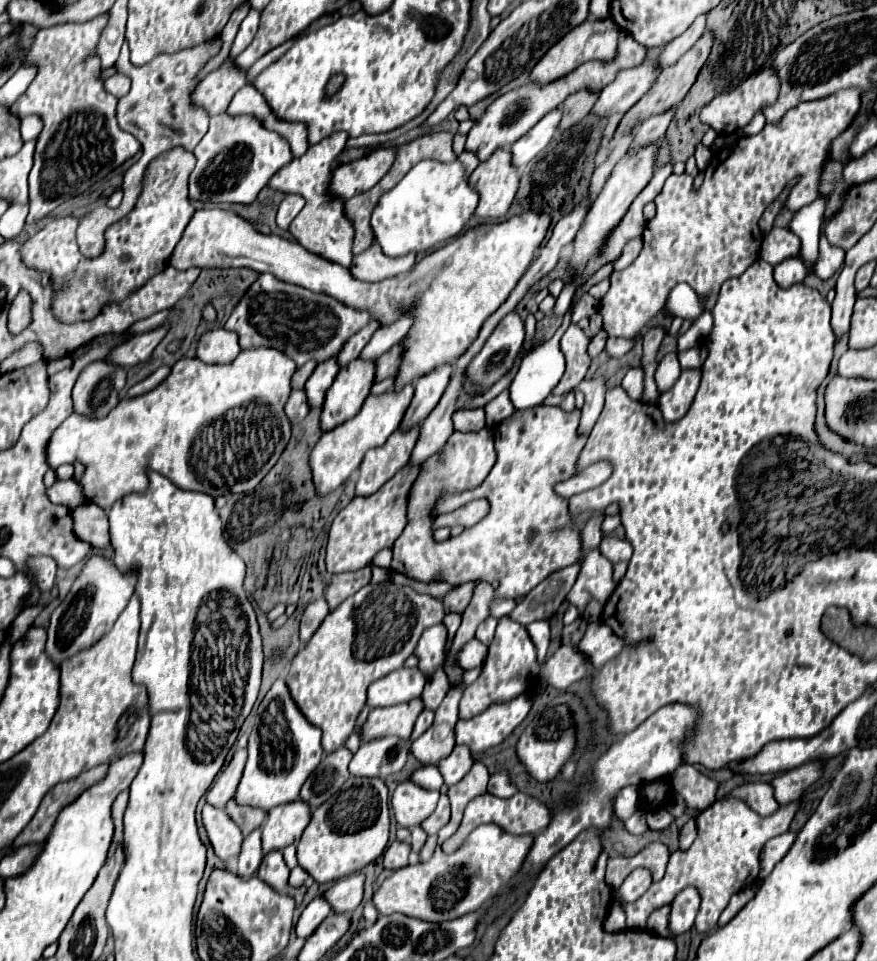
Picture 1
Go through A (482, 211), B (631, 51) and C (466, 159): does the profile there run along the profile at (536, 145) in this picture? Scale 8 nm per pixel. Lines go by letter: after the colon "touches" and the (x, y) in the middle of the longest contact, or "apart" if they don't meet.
A: touches (510, 160)
B: touches (532, 127)
C: apart

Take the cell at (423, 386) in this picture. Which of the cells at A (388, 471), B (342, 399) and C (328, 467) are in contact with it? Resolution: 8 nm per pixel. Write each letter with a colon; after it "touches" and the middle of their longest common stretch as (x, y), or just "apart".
A: touches (408, 430)
B: apart
C: touches (407, 406)

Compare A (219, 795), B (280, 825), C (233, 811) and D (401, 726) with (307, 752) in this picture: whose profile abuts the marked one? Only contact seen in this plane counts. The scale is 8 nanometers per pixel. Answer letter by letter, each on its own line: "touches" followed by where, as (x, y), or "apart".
A: touches (242, 771)
B: touches (283, 803)
C: touches (249, 804)
D: apart

